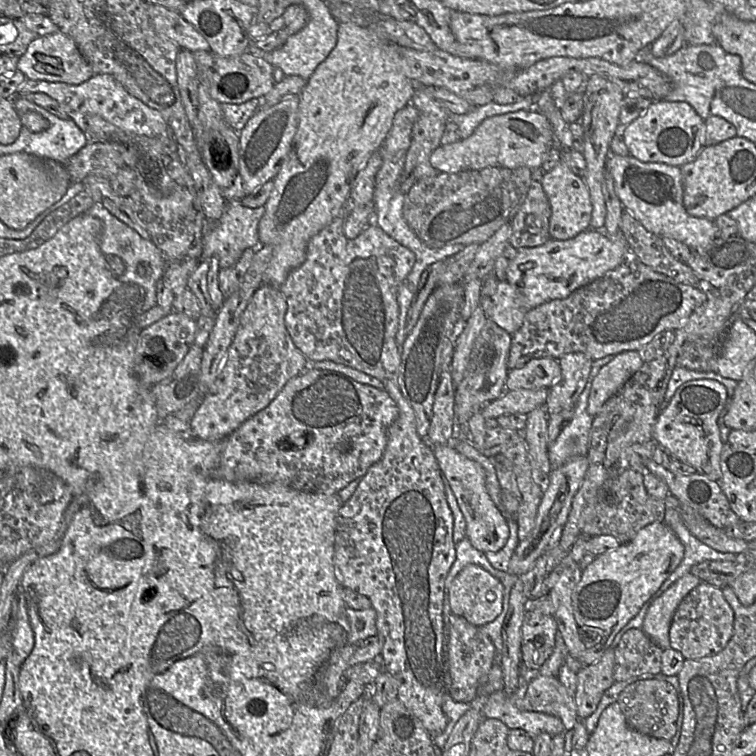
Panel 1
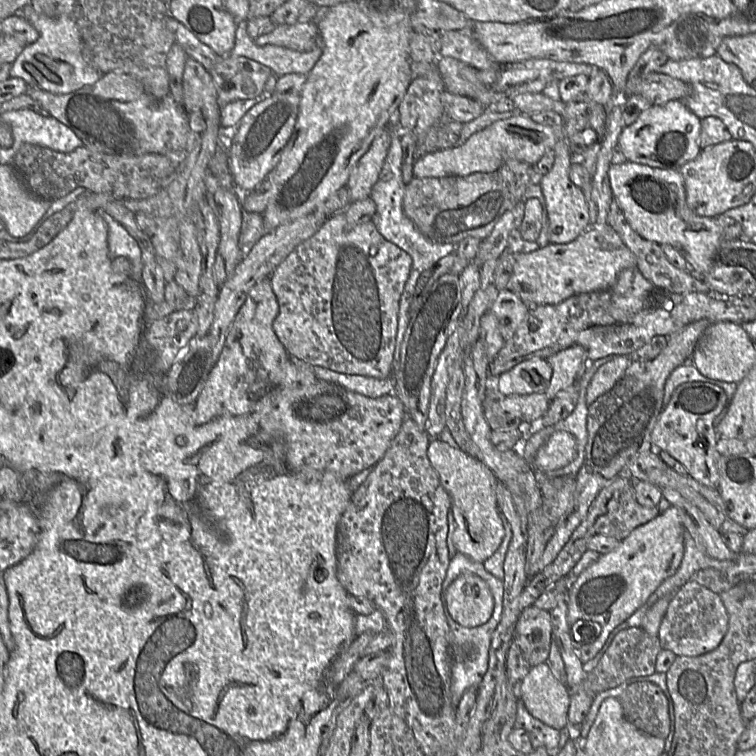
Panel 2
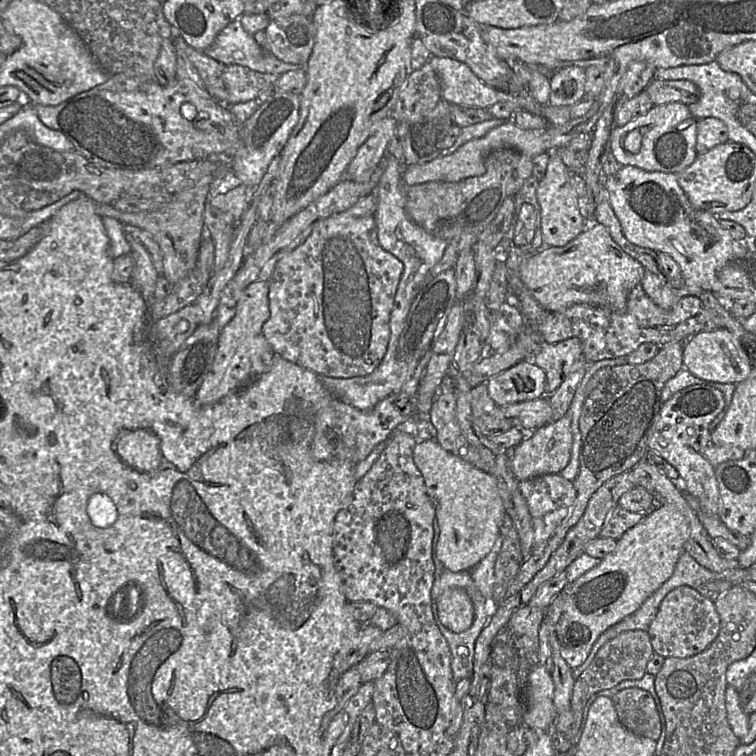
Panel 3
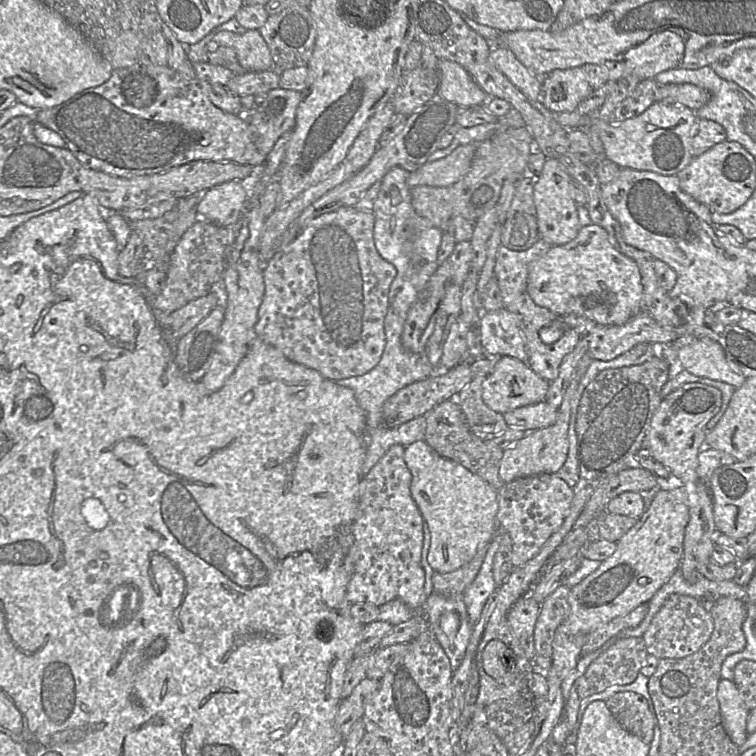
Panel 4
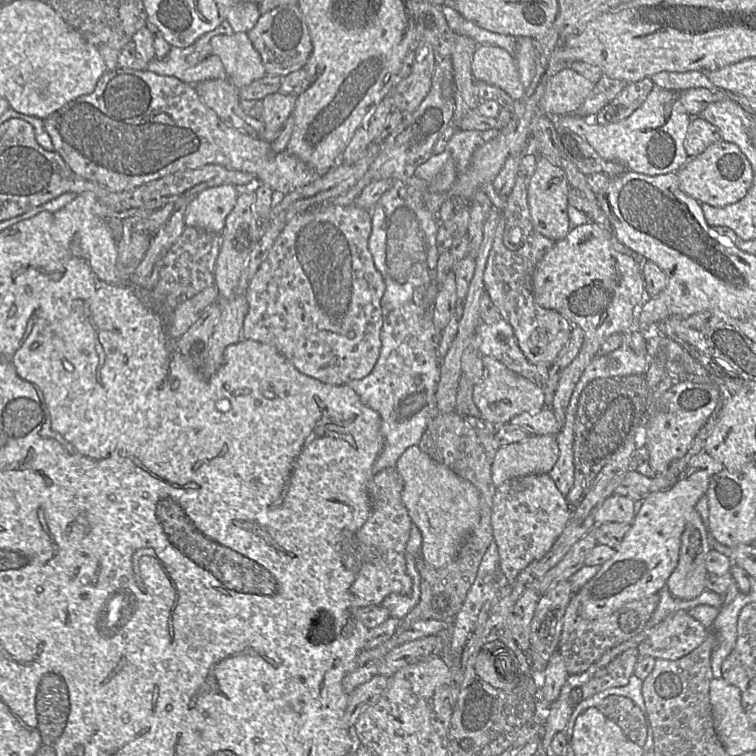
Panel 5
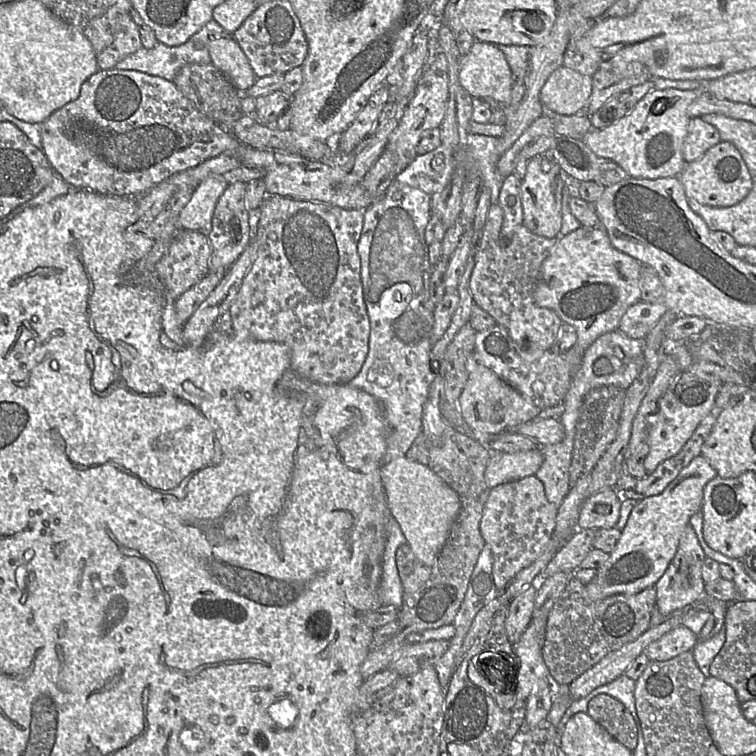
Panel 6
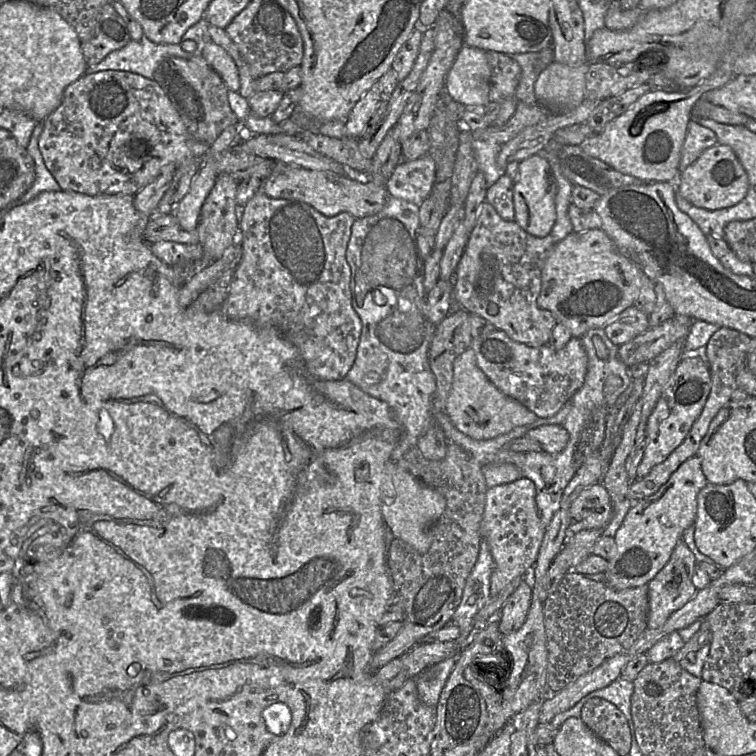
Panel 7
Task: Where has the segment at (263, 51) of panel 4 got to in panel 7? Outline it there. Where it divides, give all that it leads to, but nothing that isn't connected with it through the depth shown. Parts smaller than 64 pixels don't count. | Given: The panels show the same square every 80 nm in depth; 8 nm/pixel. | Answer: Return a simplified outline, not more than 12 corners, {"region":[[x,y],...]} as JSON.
{"region":[[210,41],[202,56],[227,88],[238,92],[238,68],[223,47]]}

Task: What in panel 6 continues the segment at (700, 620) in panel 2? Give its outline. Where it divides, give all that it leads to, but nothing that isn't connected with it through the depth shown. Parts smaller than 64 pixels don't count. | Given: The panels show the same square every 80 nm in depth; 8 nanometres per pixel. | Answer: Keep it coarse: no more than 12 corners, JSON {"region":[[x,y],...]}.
{"region":[[679,625],[650,643],[643,652],[666,661],[692,651],[697,634]]}

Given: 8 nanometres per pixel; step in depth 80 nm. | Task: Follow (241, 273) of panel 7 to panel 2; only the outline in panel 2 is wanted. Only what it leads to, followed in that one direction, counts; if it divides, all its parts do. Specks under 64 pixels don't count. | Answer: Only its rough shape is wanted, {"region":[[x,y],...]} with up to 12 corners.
{"region":[[328,218],[270,276],[294,361],[393,375],[411,256]]}

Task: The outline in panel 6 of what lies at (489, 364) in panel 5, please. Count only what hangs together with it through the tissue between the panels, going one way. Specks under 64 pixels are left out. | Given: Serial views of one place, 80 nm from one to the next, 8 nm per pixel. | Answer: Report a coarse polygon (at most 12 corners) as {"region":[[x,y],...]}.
{"region":[[473,352],[459,397],[466,423],[500,433],[540,409]]}

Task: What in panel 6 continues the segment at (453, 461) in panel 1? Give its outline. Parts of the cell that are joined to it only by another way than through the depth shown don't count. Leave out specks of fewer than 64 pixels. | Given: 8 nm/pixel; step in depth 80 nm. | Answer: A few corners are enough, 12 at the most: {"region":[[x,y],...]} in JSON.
{"region":[[405,455],[382,464],[387,506],[432,566],[459,514],[458,494]]}

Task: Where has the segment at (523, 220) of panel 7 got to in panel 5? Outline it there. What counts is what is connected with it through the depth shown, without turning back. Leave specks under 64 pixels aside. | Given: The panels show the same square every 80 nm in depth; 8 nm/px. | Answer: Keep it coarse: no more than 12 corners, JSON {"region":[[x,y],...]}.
{"region":[[538,157],[528,180],[533,228],[558,242],[572,229],[564,171]]}

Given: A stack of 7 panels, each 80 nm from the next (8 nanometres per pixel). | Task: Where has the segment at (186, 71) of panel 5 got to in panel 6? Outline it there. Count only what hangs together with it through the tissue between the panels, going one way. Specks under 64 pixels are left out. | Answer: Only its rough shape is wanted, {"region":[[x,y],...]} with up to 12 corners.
{"region":[[211,20],[184,44],[142,47],[115,68],[173,81],[187,64],[212,64],[209,42],[227,31]]}

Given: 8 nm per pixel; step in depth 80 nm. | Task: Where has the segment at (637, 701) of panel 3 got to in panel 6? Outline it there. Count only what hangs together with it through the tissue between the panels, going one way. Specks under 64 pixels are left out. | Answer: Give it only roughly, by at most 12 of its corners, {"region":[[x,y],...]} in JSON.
{"region":[[600,694],[587,713],[634,751],[638,726],[622,702]]}

